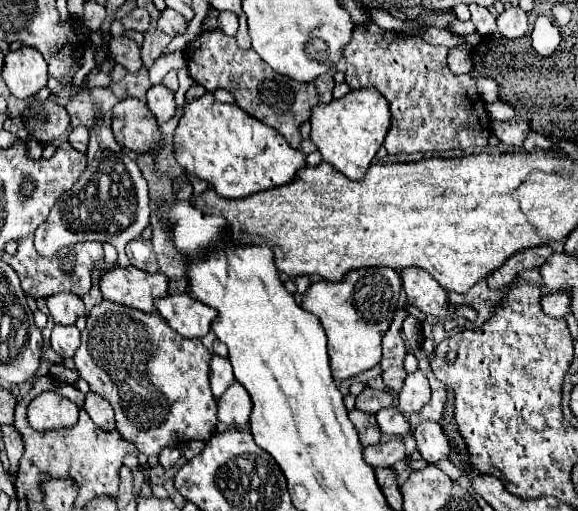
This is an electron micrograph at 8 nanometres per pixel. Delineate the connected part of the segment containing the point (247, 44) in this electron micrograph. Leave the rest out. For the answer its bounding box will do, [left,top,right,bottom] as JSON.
[235,20,251,50]

